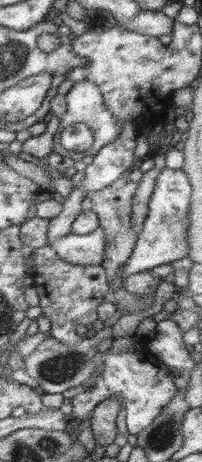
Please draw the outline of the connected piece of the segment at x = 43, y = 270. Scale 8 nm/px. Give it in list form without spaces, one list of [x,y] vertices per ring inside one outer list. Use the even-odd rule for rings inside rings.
[[[44,245],[34,250],[34,267],[32,269],[31,287],[34,287],[41,307],[41,315],[49,319],[49,335],[60,341],[64,345],[75,344],[80,337],[76,335],[74,329],[76,325],[91,326],[97,319],[97,307],[103,301],[104,296],[109,292],[109,285],[105,278],[105,271],[101,265],[72,265],[62,261],[52,247]]]

